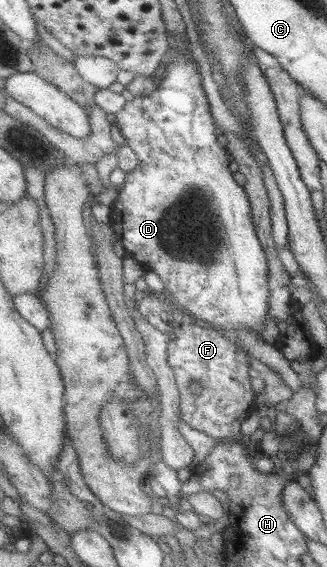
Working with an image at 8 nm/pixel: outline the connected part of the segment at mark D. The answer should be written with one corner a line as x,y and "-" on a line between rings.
174,53
175,60
169,64
164,77
159,80
157,89
149,97
134,97
127,102
117,113
117,126
130,145
139,156
139,165
127,173
126,184
118,194
117,201
112,205
110,212
110,224
113,226
121,244
125,247
126,254
138,261
146,271
157,273
164,282
164,295
173,296
172,304
183,308
203,323
209,322
214,328
219,328
231,335
234,330
246,330
262,334
262,326
268,320
271,312
271,290
269,288
269,259
264,252
256,227
252,218
252,203
246,189
240,186
232,172
230,172
230,155
226,148
218,144
218,130
216,122
210,114
210,104
206,98
206,92
202,88
202,76
198,70
198,64
188,53

